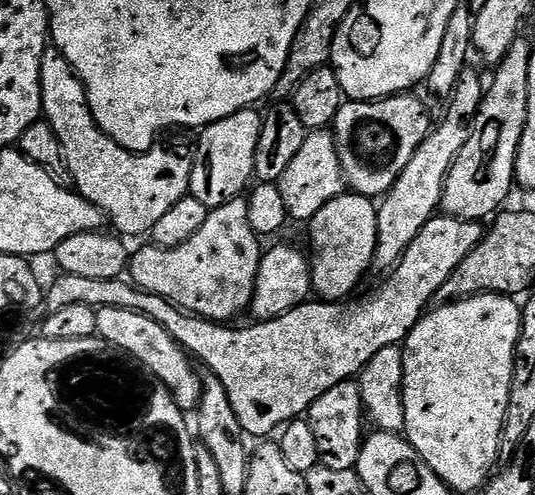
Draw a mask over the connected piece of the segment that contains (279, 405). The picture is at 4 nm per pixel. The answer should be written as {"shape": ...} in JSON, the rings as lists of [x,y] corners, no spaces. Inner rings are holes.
{"shape":[[[441,214],[439,217],[433,217],[426,225],[422,225],[422,233],[418,233],[418,237],[414,237],[414,241],[410,241],[410,245],[406,249],[406,253],[402,253],[402,257],[397,261],[396,266],[387,272],[388,275],[372,292],[369,293],[365,299],[360,299],[357,303],[348,302],[325,302],[325,301],[309,301],[290,309],[286,313],[282,313],[273,319],[265,319],[263,321],[253,322],[253,327],[236,327],[240,325],[217,325],[211,319],[203,319],[200,315],[192,315],[188,311],[182,310],[178,305],[174,305],[165,298],[158,297],[156,294],[146,293],[138,287],[135,287],[124,280],[119,279],[98,279],[86,277],[74,277],[73,275],[61,274],[56,283],[45,292],[44,306],[47,312],[57,311],[63,306],[86,304],[91,307],[110,307],[110,308],[124,308],[131,311],[142,312],[144,316],[150,317],[154,321],[158,321],[162,325],[162,329],[166,329],[166,333],[170,333],[170,337],[174,337],[174,341],[178,341],[180,346],[188,352],[193,360],[202,362],[208,366],[207,370],[214,377],[218,377],[218,381],[222,381],[222,389],[226,389],[226,397],[230,397],[230,405],[234,409],[234,413],[238,417],[238,421],[242,425],[245,436],[252,437],[252,435],[264,435],[260,437],[268,437],[272,430],[283,428],[285,425],[292,422],[294,419],[301,418],[310,409],[310,405],[314,405],[314,401],[318,401],[318,397],[322,397],[322,393],[326,393],[326,389],[334,389],[334,385],[338,385],[347,379],[356,379],[360,372],[370,361],[372,357],[377,356],[382,349],[388,346],[400,347],[404,340],[407,339],[408,334],[414,329],[414,325],[418,325],[418,321],[429,310],[430,304],[436,299],[438,289],[442,289],[442,285],[446,285],[446,281],[450,281],[450,273],[454,273],[454,269],[458,269],[458,265],[462,265],[462,261],[466,261],[466,257],[481,243],[484,239],[484,232],[486,230],[485,224],[480,221],[473,221],[471,219],[454,219],[451,215]]]}

